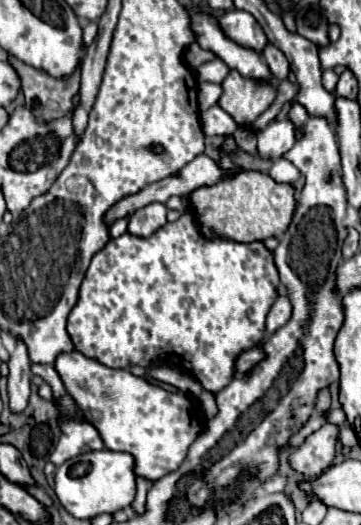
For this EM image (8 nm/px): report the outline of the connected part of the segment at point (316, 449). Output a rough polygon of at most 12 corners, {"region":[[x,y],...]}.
{"region":[[325,425],[291,455],[291,467],[319,475],[335,457],[339,429]]}

